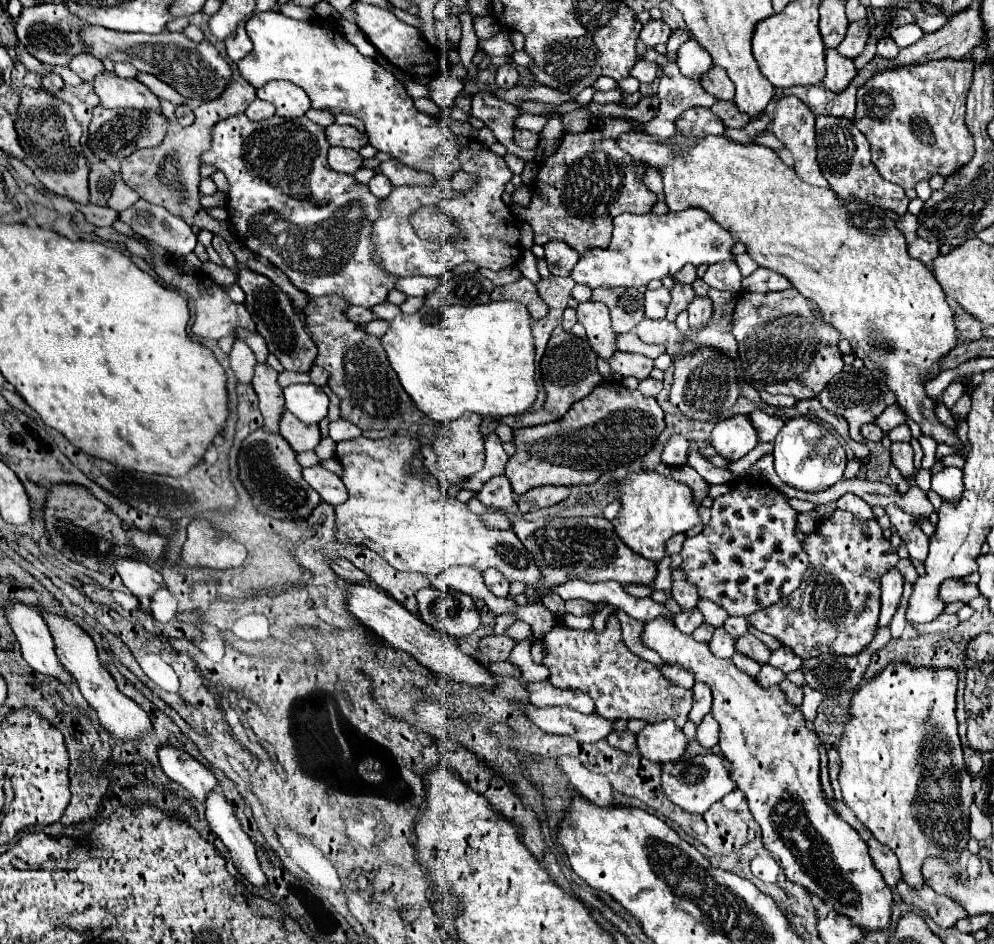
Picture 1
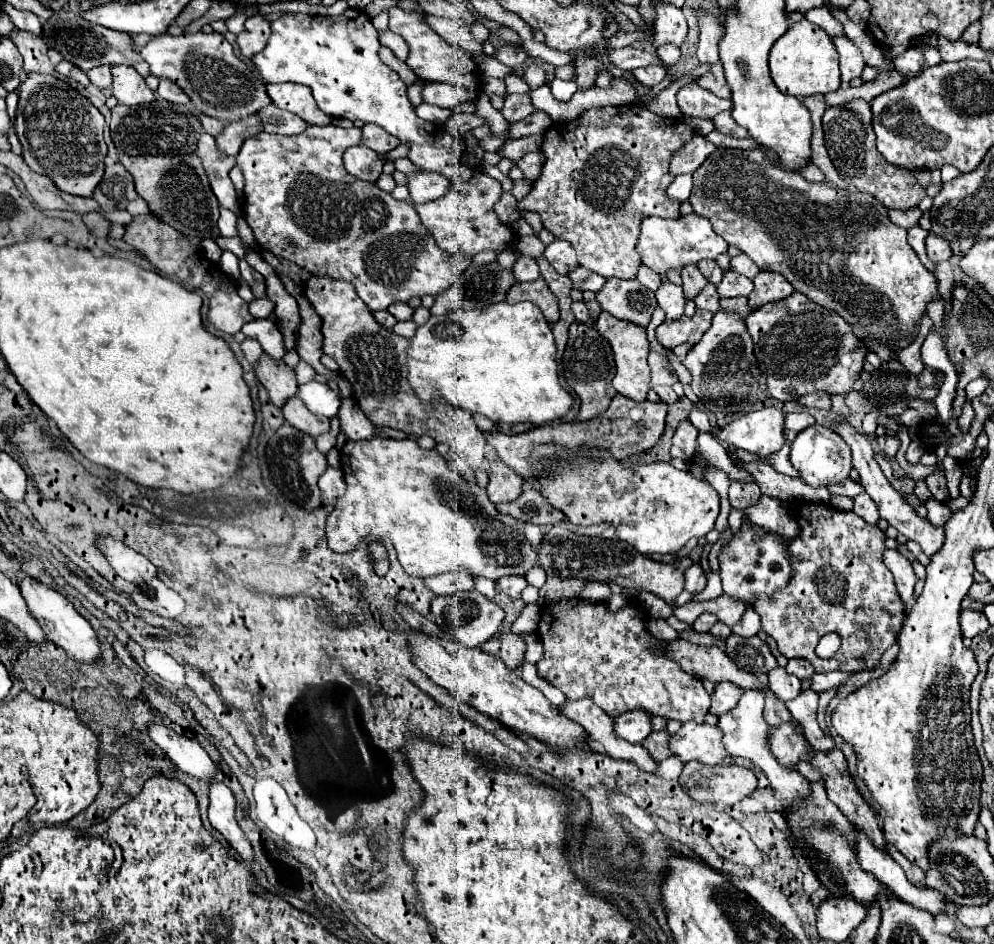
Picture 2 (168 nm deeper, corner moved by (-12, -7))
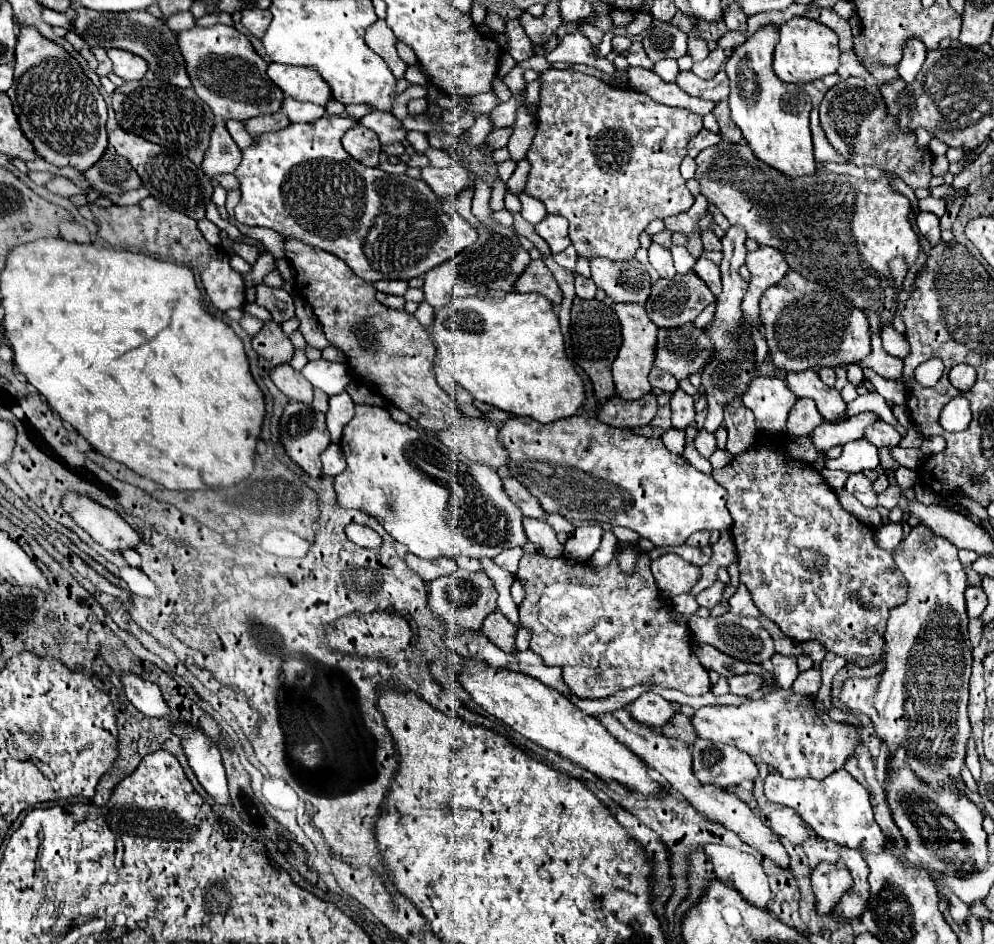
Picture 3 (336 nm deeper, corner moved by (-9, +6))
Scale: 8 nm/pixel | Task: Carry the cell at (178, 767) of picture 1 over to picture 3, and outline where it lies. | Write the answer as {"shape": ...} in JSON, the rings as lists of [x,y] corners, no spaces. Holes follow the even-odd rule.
{"shape":[[[123,674],[121,682],[123,682],[129,702],[141,714],[145,714],[147,718],[167,718],[169,716],[169,710],[161,696],[159,686],[155,686],[153,682],[147,682],[135,674]]]}

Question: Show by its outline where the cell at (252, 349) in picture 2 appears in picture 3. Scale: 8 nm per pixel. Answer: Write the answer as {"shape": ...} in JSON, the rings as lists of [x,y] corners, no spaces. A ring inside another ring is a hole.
{"shape":[[[243,312],[243,318],[241,318],[241,328],[249,334],[249,336],[255,336],[259,330],[261,330],[261,326],[263,326],[263,322],[261,320],[257,320],[257,318],[253,318],[253,316],[249,316],[247,312]]]}

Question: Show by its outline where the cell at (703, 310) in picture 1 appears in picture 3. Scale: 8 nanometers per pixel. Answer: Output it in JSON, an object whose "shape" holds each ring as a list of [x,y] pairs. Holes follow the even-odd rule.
{"shape":[[[699,258],[693,266],[695,274],[699,274],[699,278],[707,284],[707,288],[711,288],[711,292],[717,296],[721,292],[721,274],[719,274],[719,268],[707,260],[707,258]]]}

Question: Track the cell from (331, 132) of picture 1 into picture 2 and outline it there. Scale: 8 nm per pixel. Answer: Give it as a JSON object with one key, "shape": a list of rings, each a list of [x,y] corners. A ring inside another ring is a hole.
{"shape":[[[364,125],[362,127],[362,143],[376,153],[388,153],[400,145],[400,139],[386,133],[378,125]]]}

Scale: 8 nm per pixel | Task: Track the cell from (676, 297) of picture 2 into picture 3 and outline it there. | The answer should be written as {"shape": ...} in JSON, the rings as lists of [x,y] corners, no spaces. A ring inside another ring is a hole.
{"shape":[[[651,244],[649,248],[649,262],[651,266],[659,272],[661,278],[673,278],[675,276],[675,268],[673,268],[673,260],[671,260],[671,252],[665,250],[659,244]]]}

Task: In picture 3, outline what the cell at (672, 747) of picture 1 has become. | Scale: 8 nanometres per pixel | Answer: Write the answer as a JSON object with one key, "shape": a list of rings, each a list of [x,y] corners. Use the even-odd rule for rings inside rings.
{"shape":[[[775,690],[771,694],[763,694],[763,696],[751,696],[747,704],[743,706],[705,706],[695,710],[695,714],[691,716],[691,726],[695,730],[695,734],[703,740],[709,742],[723,742],[723,744],[731,744],[735,742],[735,746],[751,756],[759,756],[761,760],[767,762],[769,768],[777,768],[785,778],[805,778],[805,776],[813,776],[813,778],[825,778],[827,774],[831,774],[833,770],[843,768],[845,760],[855,752],[855,744],[861,742],[859,734],[853,728],[845,728],[843,724],[835,724],[829,720],[829,714],[825,712],[823,704],[819,704],[813,696],[797,696],[791,690]]]}

